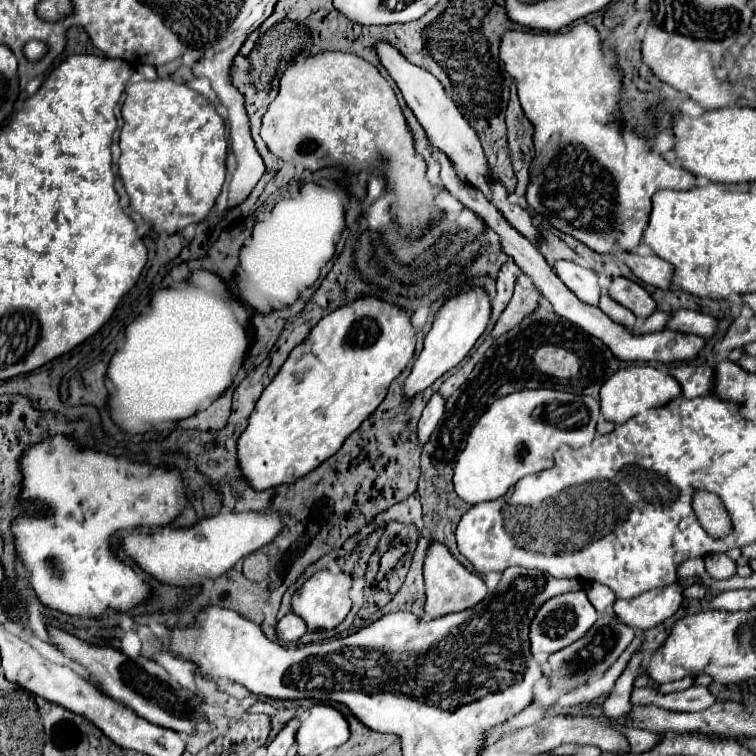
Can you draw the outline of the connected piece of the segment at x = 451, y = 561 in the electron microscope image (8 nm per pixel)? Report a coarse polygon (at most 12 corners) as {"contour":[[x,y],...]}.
{"contour":[[431,541],[423,619],[475,607],[487,587]]}

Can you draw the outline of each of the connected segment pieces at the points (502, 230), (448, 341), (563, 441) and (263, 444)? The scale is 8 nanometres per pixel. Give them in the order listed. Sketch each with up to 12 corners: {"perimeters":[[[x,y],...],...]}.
{"perimeters":[[[443,159],[443,185],[479,213],[553,311],[623,361],[691,361],[705,341],[631,335],[579,301],[543,255]],[[481,289],[449,297],[401,385],[413,399],[459,365],[485,331]],[[555,389],[497,399],[453,475],[469,505],[595,437],[599,401]],[[409,313],[323,317],[237,439],[255,491],[335,455],[411,361]]]}

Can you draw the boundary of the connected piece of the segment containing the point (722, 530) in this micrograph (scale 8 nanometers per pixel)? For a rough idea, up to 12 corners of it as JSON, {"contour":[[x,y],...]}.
{"contour":[[698,491],[693,510],[713,538],[731,532],[717,495]]}

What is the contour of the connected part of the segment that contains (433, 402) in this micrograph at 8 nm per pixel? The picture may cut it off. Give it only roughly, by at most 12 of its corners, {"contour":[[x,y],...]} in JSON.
{"contour":[[433,393],[419,419],[421,445],[441,419],[445,399]]}

